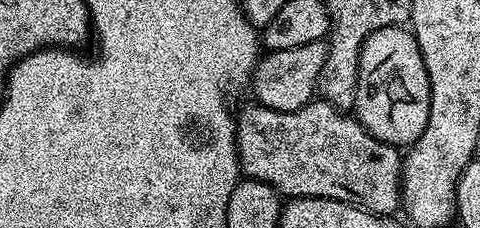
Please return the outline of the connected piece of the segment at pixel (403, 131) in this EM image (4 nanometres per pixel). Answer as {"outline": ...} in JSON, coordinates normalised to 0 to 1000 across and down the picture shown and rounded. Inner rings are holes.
{"outline":[[[813,110],[756,175],[735,496],[790,618],[854,645],[885,575],[898,465],[898,351],[865,149],[854,123]]]}

